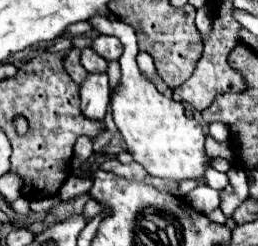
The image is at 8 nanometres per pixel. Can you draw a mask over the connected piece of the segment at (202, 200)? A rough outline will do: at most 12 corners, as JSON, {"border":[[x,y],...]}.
{"border":[[197,186],[187,194],[187,204],[201,214],[219,206],[219,192]]}

